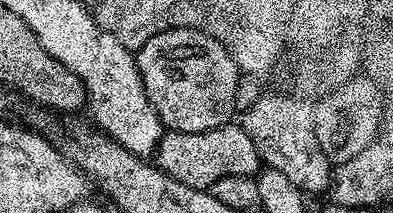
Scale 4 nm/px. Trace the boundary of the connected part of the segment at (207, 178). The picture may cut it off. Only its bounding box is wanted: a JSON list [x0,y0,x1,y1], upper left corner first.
[157,122,264,190]

